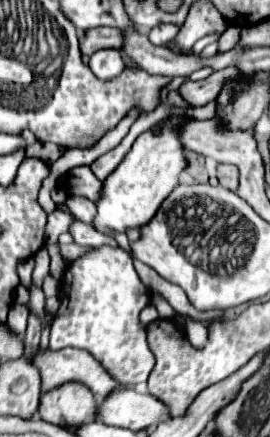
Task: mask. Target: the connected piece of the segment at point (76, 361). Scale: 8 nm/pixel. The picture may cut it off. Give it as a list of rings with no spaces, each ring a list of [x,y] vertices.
[[[38,348],[32,360],[34,360],[32,364],[40,372],[44,392],[52,390],[54,386],[60,386],[62,382],[70,382],[70,378],[90,386],[90,390],[98,398],[104,398],[114,388],[118,388],[118,382],[100,366],[100,362],[94,360],[90,352],[78,348],[62,350]]]

